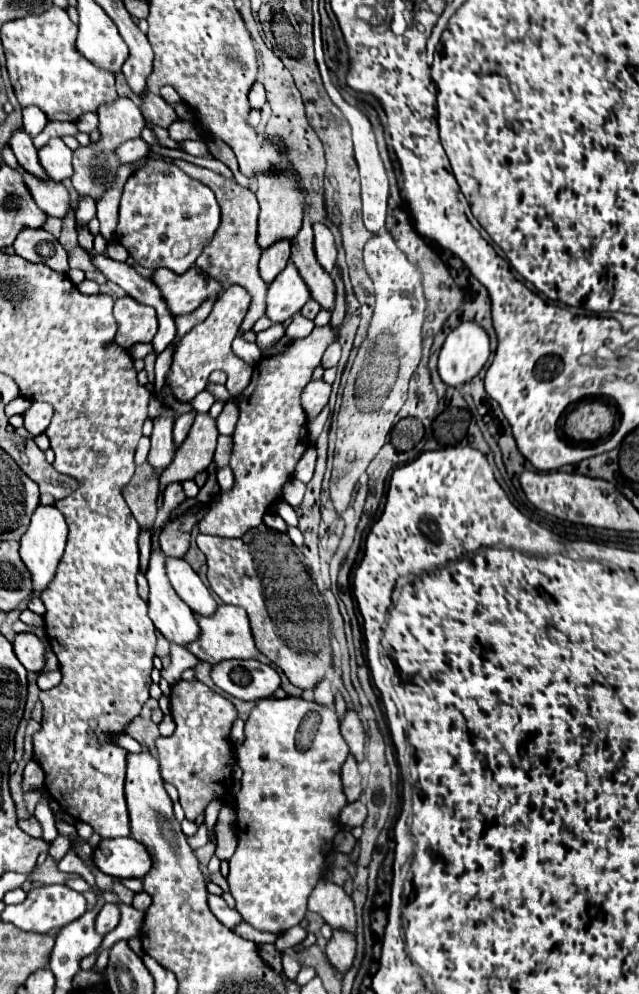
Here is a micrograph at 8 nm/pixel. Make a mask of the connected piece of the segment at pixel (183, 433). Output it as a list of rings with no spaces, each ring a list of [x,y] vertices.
[[[190,410],[190,412],[186,412],[186,414],[180,414],[180,416],[174,420],[174,444],[176,444],[176,446],[182,444],[184,438],[188,436],[188,430],[190,430],[190,426],[192,426],[194,416],[196,416],[196,412]]]

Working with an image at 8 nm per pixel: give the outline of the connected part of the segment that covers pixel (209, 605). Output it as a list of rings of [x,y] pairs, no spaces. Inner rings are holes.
[[[164,556],[166,576],[176,590],[176,594],[196,612],[202,616],[210,616],[216,610],[216,602],[210,590],[202,584],[200,576],[190,568],[184,558],[168,558]]]

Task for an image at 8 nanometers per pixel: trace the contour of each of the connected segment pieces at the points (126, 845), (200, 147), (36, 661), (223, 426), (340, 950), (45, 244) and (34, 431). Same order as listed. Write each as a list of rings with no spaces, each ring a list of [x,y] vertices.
[[[130,836],[102,840],[94,850],[94,862],[104,874],[116,878],[144,878],[152,868],[150,852]]]
[[[188,140],[188,142],[182,142],[182,150],[192,156],[204,156],[208,152],[208,146],[204,140]]]
[[[32,632],[16,634],[14,652],[28,672],[40,672],[44,666],[44,644]]]
[[[232,398],[232,400],[228,400],[228,402],[226,402],[224,410],[222,410],[222,412],[220,412],[220,416],[216,418],[218,432],[220,432],[220,434],[230,436],[230,434],[234,432],[236,422],[238,422],[238,404],[236,404],[236,400]]]
[[[332,932],[332,938],[328,940],[326,946],[326,954],[330,964],[346,972],[356,954],[356,940],[352,940],[352,936],[344,936],[344,932]]]
[[[22,228],[14,240],[14,250],[30,262],[40,262],[56,272],[68,272],[68,256],[62,244],[44,228]]]
[[[34,400],[30,404],[30,408],[24,412],[24,428],[32,434],[32,436],[38,436],[44,432],[44,428],[50,424],[52,420],[52,406],[48,402],[40,402],[40,400]]]

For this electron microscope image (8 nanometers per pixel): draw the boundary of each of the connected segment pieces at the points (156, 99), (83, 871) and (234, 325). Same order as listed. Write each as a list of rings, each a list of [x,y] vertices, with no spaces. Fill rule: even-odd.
[[[146,90],[142,96],[140,112],[142,112],[144,120],[148,120],[156,126],[162,126],[162,128],[168,128],[174,120],[178,120],[174,108],[164,98],[160,98],[158,94],[154,94],[150,90]]]
[[[72,852],[70,854],[66,854],[62,860],[60,860],[60,864],[58,864],[58,868],[62,870],[64,873],[69,874],[80,874],[84,880],[88,880],[94,888],[96,888],[96,884],[94,884],[94,876],[92,876],[92,872],[84,866],[84,862],[78,858],[78,856],[74,856]]]
[[[228,286],[224,288],[222,296],[216,300],[210,316],[195,326],[178,344],[174,355],[170,372],[168,372],[168,386],[172,388],[172,394],[182,400],[190,402],[198,392],[204,390],[208,376],[212,370],[224,370],[227,374],[226,388],[232,397],[237,397],[248,386],[252,378],[252,366],[240,360],[232,352],[232,340],[240,332],[242,318],[246,316],[250,304],[250,294],[242,286]]]

